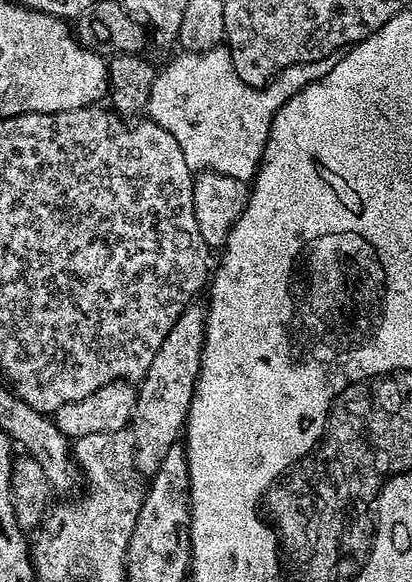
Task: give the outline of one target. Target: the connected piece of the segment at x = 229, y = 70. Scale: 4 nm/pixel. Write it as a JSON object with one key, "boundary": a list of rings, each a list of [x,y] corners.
{"boundary":[[[225,46],[214,47],[206,52],[182,50],[178,54],[179,56],[163,72],[161,69],[154,77],[148,105],[149,119],[164,126],[164,130],[168,130],[172,138],[176,138],[186,164],[192,170],[209,170],[228,174],[237,180],[253,181],[258,171],[258,163],[262,160],[270,124],[282,105],[283,97],[248,94],[246,83],[242,81],[240,74],[236,74],[232,66],[230,49]]]}

